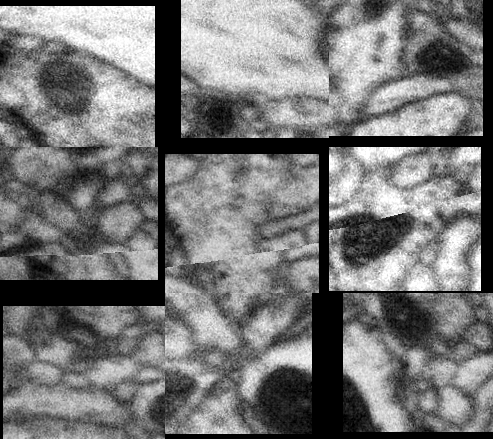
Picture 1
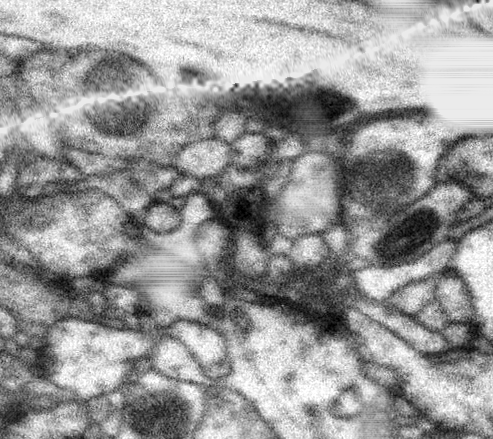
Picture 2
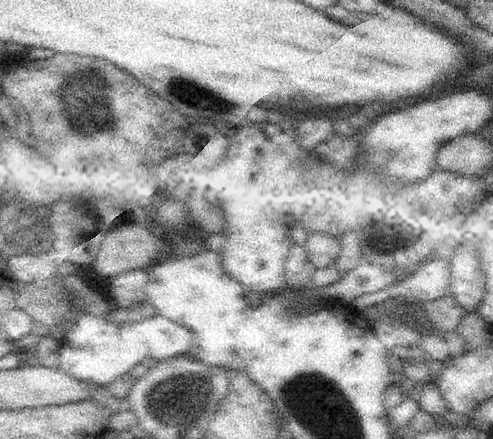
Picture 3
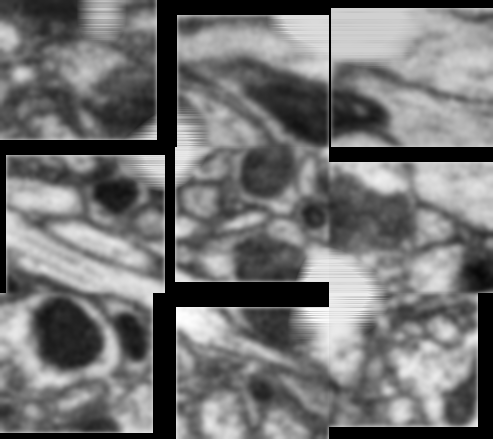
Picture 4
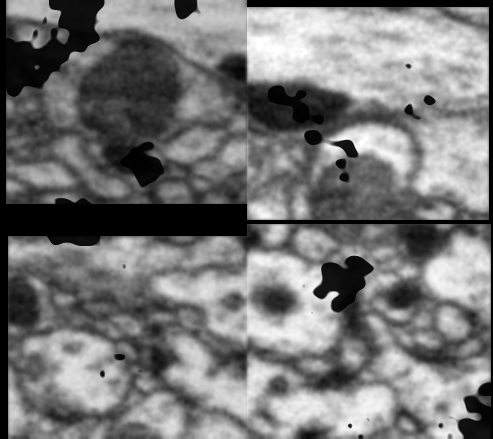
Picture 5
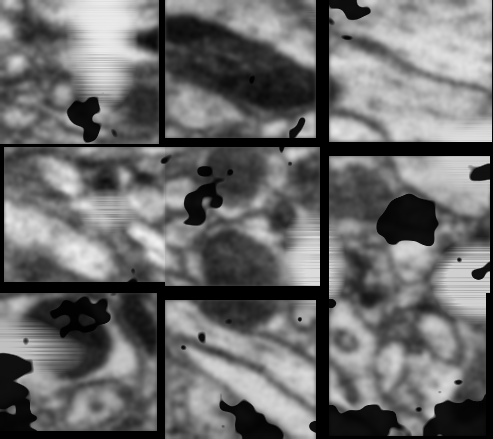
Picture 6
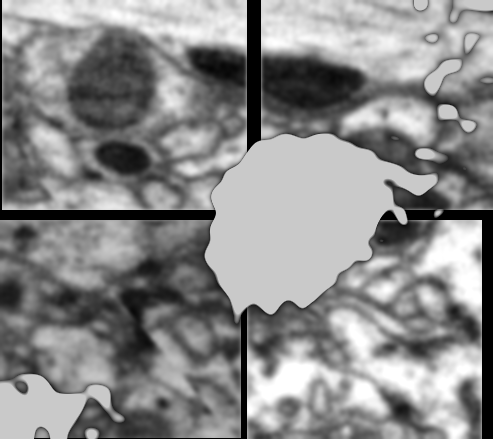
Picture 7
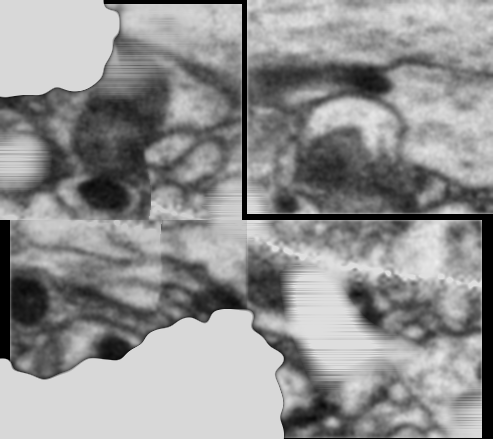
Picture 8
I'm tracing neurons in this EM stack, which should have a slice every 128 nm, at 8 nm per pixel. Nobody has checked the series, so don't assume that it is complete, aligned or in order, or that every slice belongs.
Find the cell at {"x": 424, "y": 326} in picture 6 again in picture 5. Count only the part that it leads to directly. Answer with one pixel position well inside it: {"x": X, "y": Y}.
{"x": 453, "y": 322}

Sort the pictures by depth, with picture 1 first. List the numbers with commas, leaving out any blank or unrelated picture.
1, 3, 2, 7, 5, 8, 4, 6

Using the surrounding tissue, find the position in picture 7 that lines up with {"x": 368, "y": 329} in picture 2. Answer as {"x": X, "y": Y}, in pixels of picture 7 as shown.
{"x": 342, "y": 320}

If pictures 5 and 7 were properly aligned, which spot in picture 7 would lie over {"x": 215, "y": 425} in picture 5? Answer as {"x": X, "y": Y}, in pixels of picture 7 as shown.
{"x": 208, "y": 418}

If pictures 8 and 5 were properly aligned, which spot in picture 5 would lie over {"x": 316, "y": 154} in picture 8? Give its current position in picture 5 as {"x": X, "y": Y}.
{"x": 325, "y": 184}

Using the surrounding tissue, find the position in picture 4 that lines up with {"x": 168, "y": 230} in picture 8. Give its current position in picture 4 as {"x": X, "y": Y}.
{"x": 157, "y": 257}

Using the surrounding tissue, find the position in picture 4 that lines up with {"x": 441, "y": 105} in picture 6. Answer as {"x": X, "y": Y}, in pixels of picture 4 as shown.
{"x": 455, "y": 124}

